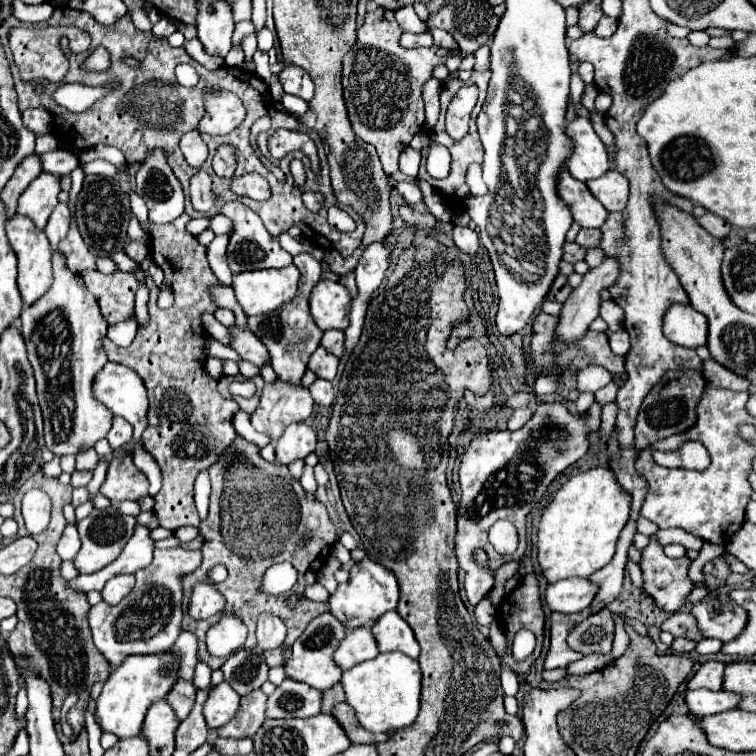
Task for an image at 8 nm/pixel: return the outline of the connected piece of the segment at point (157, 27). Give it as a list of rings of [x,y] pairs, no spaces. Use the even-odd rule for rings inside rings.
[[[163,17],[159,22],[153,25],[152,33],[158,37],[168,37],[177,30],[177,23],[168,17]]]

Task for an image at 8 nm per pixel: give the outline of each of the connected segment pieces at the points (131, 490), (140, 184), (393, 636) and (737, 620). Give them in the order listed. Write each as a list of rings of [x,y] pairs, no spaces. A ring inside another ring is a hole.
[[[116,450],[114,458],[108,466],[106,480],[100,488],[100,494],[110,498],[112,502],[140,500],[148,494],[146,476],[134,466],[130,454]]]
[[[154,148],[134,176],[134,188],[148,206],[148,216],[156,224],[168,224],[184,212],[180,180],[168,166],[166,152]]]
[[[394,610],[390,614],[384,614],[378,622],[374,622],[372,634],[374,634],[374,640],[376,640],[380,652],[398,650],[414,660],[420,654],[420,646],[418,646],[418,640],[414,636],[412,628]]]
[[[728,594],[706,596],[692,606],[698,630],[704,638],[716,638],[728,642],[746,624],[746,612]]]

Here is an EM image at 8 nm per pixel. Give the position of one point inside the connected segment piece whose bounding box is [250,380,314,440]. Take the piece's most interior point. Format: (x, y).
(279, 402)

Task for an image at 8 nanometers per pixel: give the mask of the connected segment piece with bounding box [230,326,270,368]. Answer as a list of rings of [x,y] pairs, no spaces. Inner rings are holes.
[[[230,328],[234,340],[232,340],[232,348],[248,362],[256,364],[258,368],[262,368],[266,362],[270,362],[270,354],[266,350],[266,346],[250,332],[250,330],[240,330],[240,328]]]

